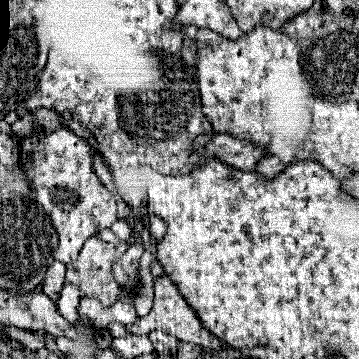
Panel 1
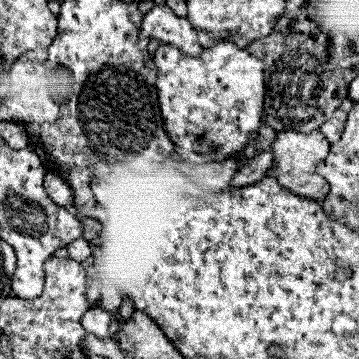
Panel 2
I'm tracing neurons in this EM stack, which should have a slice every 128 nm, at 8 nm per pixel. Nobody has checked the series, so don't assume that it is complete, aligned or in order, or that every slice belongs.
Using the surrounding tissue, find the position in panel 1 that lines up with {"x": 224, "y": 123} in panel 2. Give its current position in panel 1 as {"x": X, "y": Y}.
{"x": 264, "y": 96}

